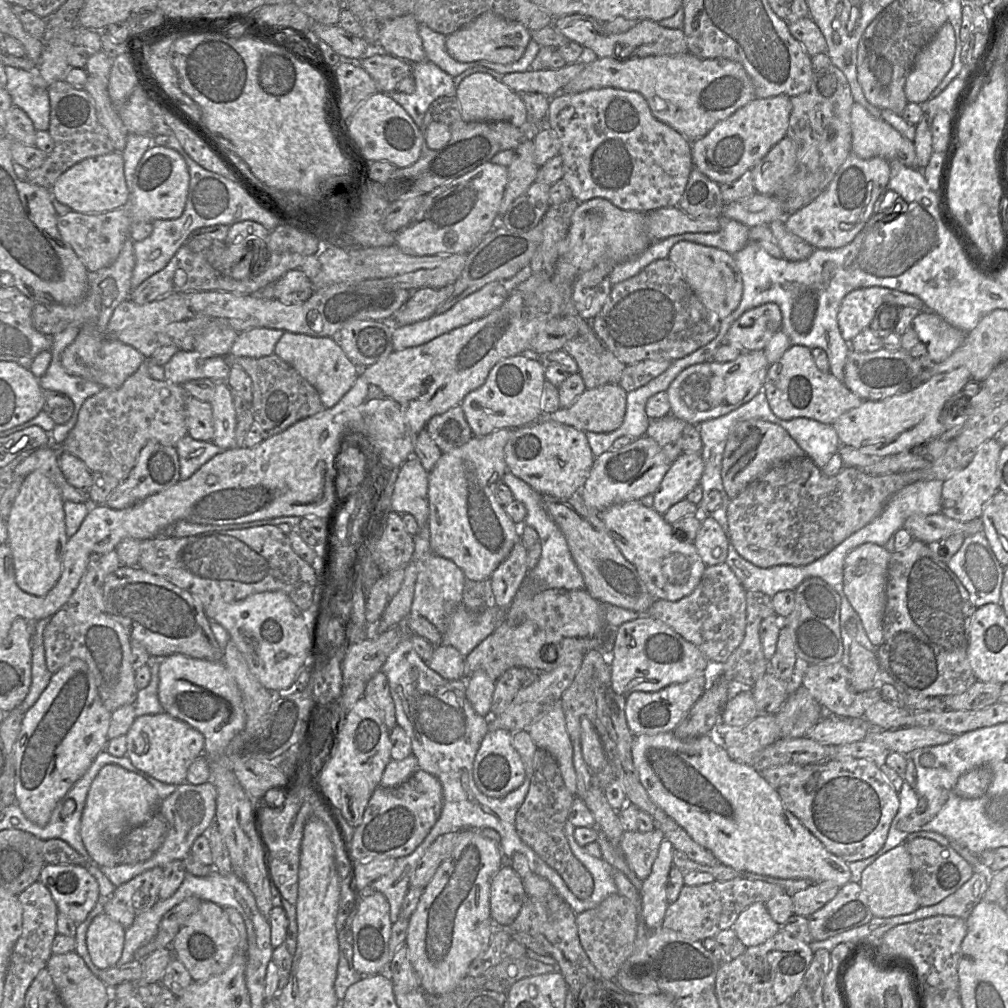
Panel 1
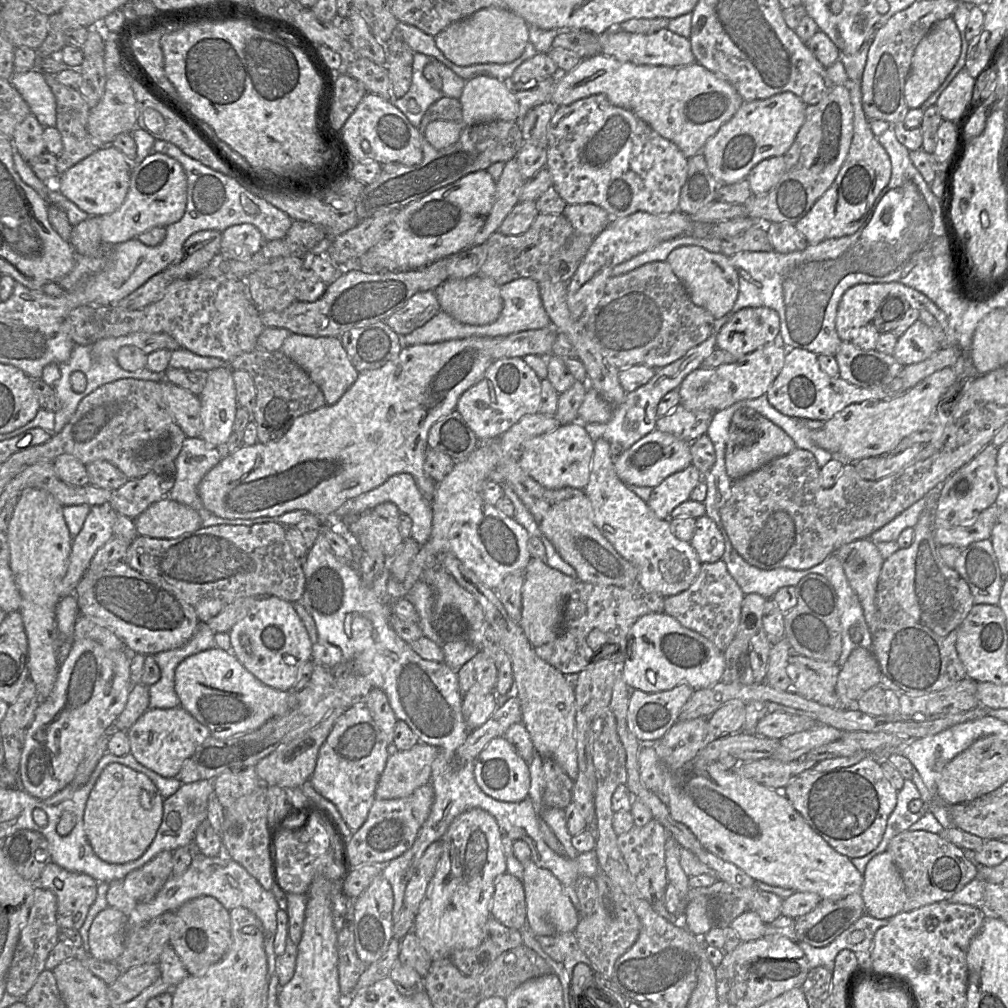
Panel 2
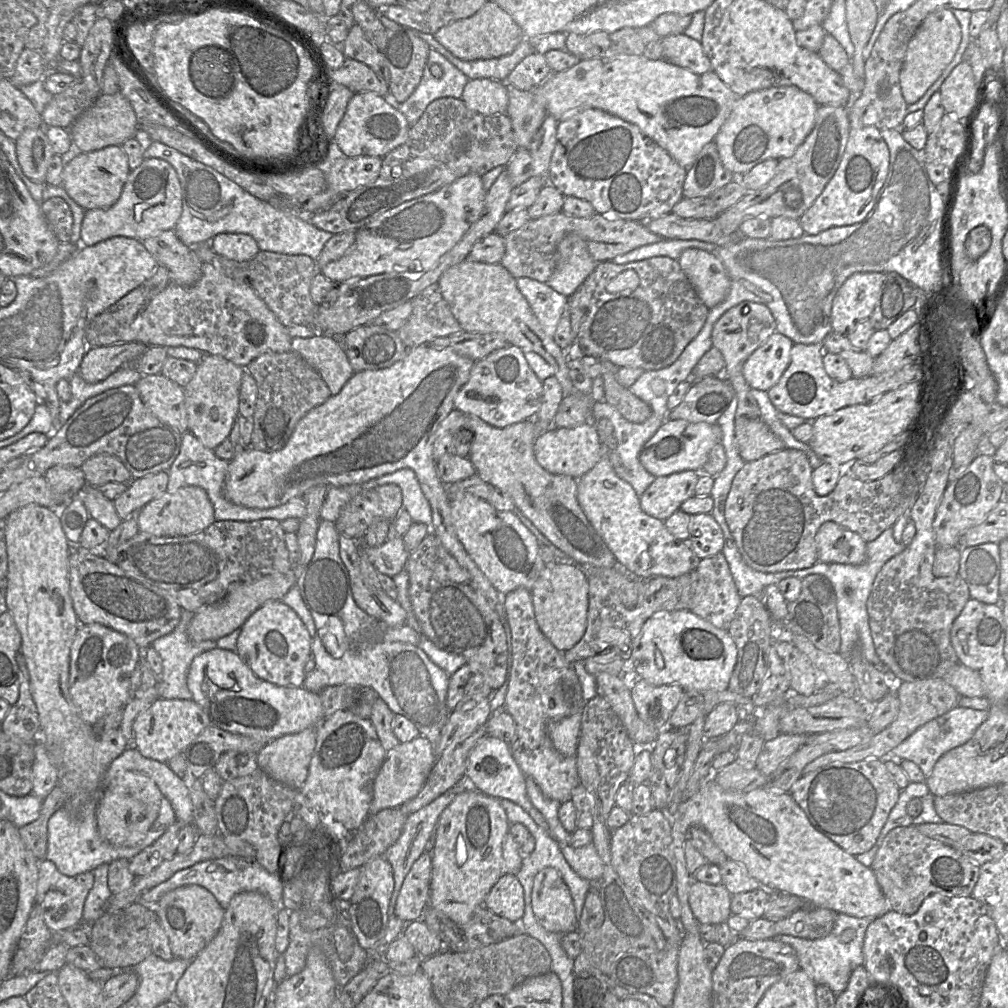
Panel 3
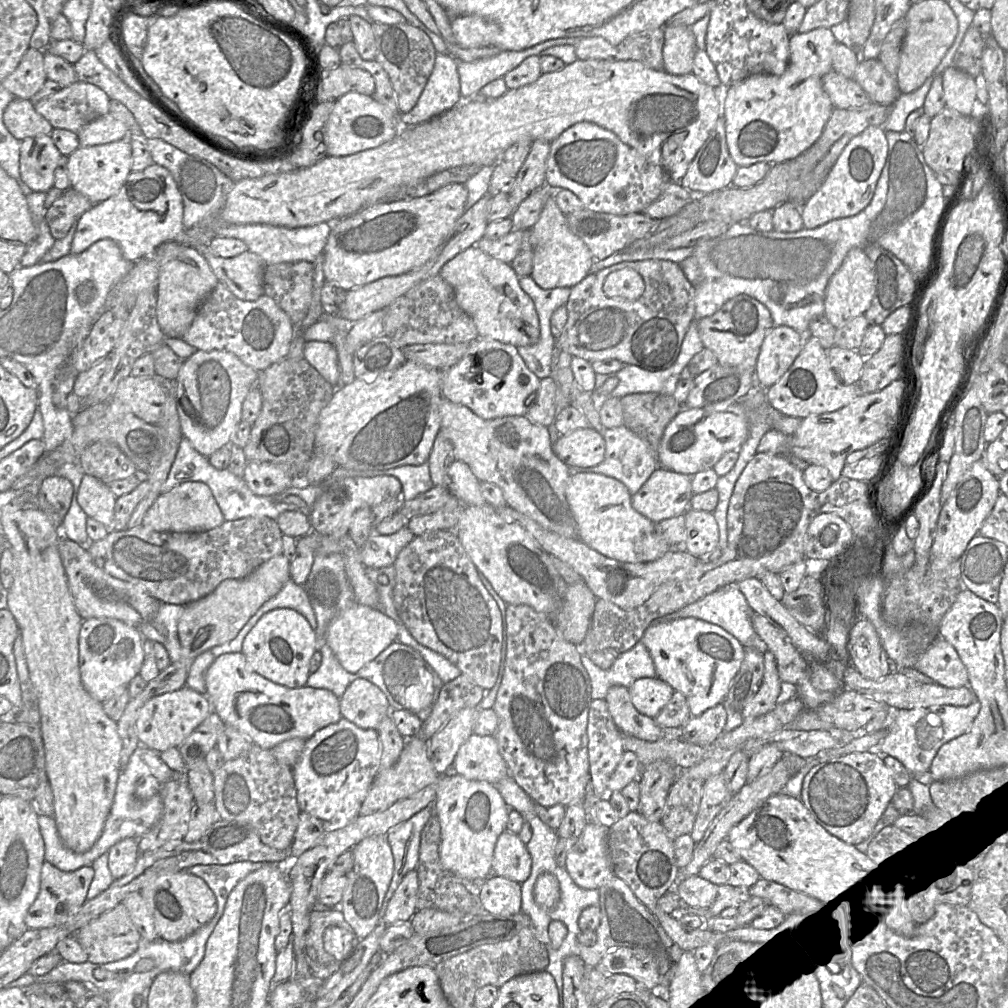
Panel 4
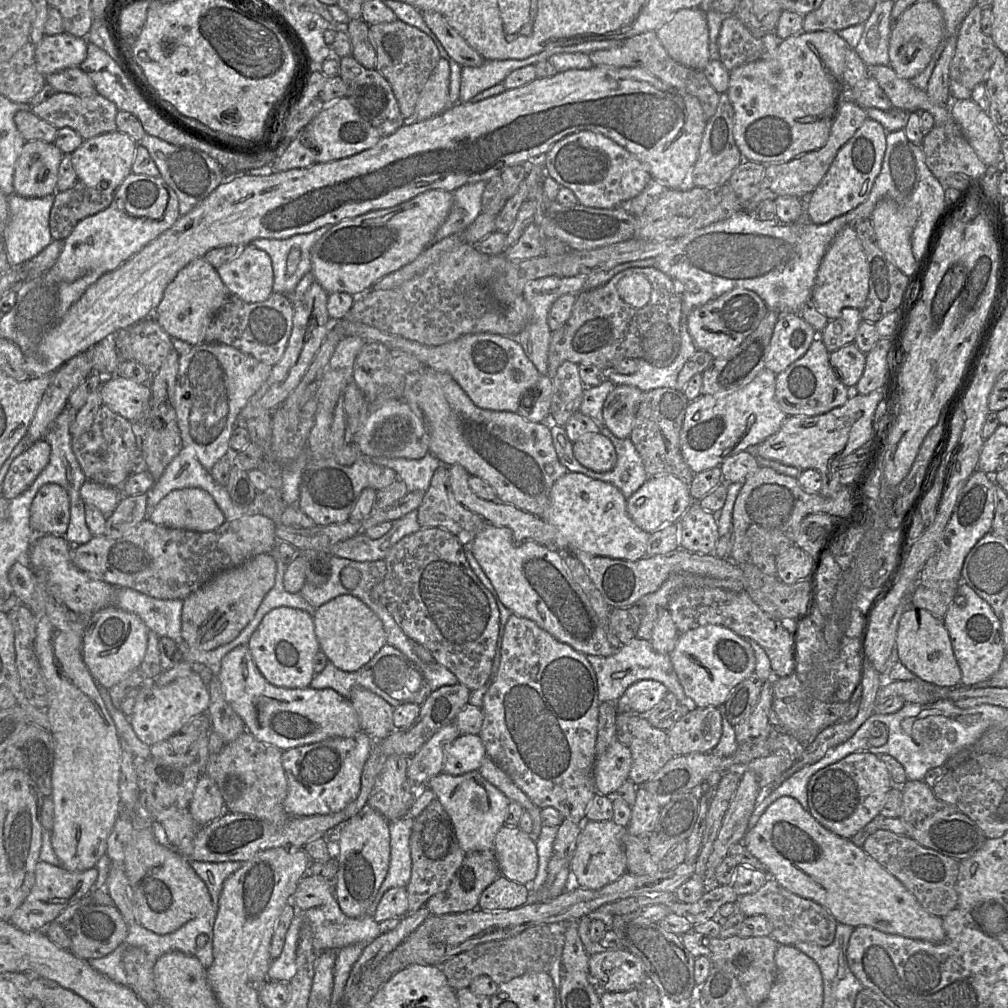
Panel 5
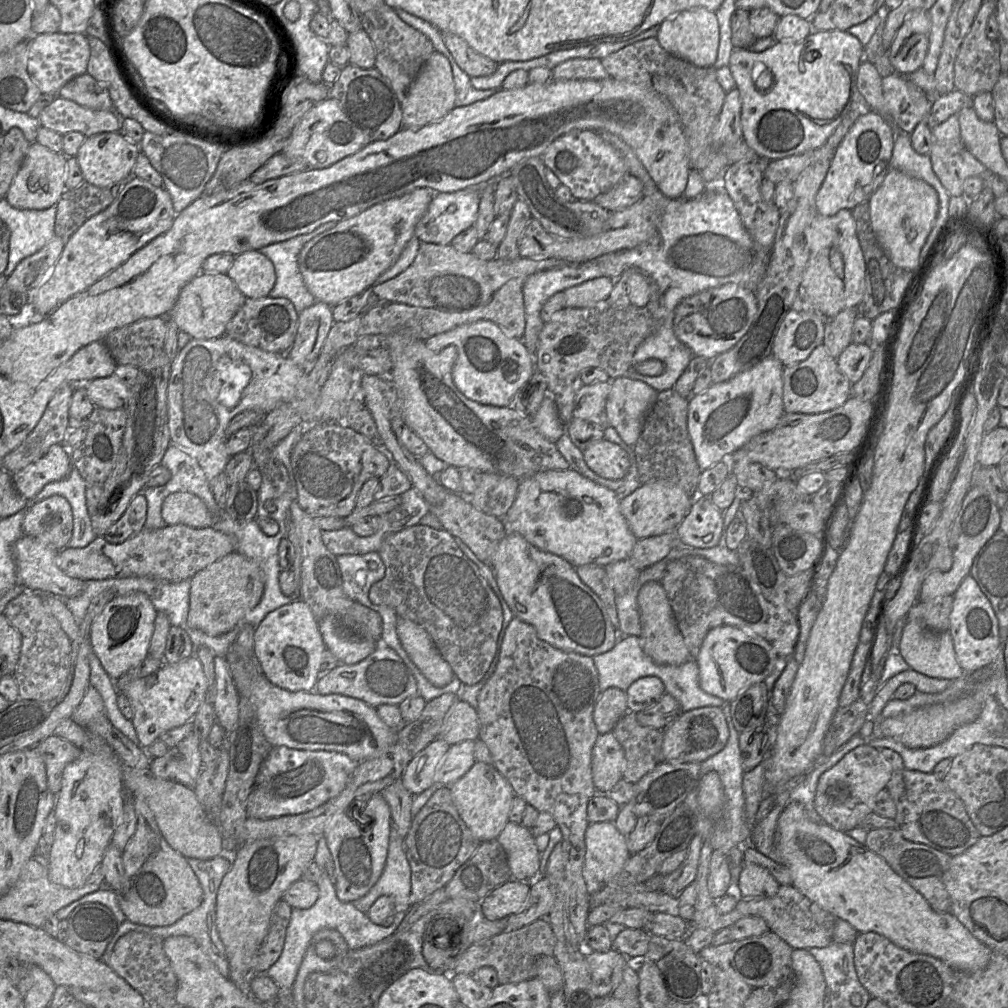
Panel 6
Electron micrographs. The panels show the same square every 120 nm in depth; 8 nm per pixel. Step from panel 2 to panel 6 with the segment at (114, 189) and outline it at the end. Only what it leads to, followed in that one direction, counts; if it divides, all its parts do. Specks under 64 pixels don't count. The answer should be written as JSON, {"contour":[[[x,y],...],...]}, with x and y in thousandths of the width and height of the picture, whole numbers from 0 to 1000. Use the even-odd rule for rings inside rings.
{"contour":[[[119,130],[102,131],[85,136],[75,153],[75,158],[84,181],[99,187],[108,187],[116,181],[127,179],[132,175],[132,168],[138,152],[138,143],[125,137]]]}

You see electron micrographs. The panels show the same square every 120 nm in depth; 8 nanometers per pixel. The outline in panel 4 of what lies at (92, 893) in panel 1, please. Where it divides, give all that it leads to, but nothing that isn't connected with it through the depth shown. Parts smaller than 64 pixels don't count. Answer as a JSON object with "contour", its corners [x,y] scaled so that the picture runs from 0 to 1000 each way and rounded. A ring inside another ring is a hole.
{"contour":[[[44,854],[40,867],[39,886],[25,909],[28,922],[43,922],[62,917],[77,906],[86,893],[86,886],[93,872],[91,859],[82,859],[71,865],[63,865]]]}

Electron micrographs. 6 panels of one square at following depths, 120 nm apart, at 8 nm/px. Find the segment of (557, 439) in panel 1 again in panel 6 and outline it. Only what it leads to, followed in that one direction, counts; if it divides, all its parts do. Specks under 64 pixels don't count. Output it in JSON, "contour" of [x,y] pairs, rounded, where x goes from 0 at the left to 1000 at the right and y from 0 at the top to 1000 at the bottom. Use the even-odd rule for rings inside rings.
{"contour":[[[599,435],[585,441],[577,449],[583,464],[600,475],[614,476],[625,464],[622,448],[613,440]]]}

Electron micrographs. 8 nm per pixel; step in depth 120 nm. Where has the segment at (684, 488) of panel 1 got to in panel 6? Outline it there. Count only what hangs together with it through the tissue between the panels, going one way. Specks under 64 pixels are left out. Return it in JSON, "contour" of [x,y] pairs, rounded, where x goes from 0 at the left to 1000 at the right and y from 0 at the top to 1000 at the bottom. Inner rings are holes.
{"contour":[[[653,476],[637,480],[625,491],[618,494],[615,497],[615,506],[625,527],[634,536],[661,528],[669,528],[683,510],[687,496],[672,480]]]}

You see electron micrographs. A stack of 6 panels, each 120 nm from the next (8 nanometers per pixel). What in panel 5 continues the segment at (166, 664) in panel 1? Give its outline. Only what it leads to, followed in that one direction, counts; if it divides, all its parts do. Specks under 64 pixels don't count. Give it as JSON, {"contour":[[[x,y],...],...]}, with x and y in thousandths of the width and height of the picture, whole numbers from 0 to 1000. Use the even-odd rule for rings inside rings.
{"contour":[[[246,639],[238,640],[223,650],[216,672],[224,695],[239,711],[255,734],[279,745],[332,731],[345,732],[358,725],[354,707],[346,693],[328,683],[286,684],[268,679],[259,669]]]}

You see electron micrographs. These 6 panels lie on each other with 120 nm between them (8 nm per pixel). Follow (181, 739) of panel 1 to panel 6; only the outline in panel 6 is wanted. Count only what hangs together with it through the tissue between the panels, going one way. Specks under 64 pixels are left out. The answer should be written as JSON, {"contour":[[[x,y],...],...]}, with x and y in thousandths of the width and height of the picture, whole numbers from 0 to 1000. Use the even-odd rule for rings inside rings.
{"contour":[[[190,649],[176,658],[163,658],[155,668],[130,677],[120,688],[127,691],[132,700],[133,723],[138,739],[146,746],[146,742],[162,727],[191,715],[199,699],[207,692],[207,680],[200,658]]]}

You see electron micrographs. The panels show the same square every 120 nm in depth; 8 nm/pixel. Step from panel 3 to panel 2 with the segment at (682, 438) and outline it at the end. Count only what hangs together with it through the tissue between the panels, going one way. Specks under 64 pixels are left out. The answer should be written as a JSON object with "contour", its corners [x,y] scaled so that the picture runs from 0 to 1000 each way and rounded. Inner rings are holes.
{"contour":[[[650,426],[609,453],[609,464],[612,472],[621,481],[649,484],[664,471],[680,465],[686,458],[685,439]]]}

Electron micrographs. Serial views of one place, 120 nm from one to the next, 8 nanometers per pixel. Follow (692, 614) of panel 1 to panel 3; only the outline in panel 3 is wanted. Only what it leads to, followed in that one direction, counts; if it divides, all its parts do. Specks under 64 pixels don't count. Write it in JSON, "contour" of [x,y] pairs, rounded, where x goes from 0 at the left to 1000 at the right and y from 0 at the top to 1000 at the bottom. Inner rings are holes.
{"contour":[[[714,548],[691,556],[689,566],[691,580],[685,606],[710,623],[722,625],[736,593],[732,589],[719,553]]]}

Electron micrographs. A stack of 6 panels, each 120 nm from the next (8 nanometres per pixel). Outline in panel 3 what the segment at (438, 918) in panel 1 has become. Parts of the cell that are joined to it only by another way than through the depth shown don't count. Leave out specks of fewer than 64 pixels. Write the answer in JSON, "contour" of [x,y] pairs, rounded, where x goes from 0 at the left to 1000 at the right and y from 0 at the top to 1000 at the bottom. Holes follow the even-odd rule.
{"contour":[[[476,784],[452,789],[438,807],[431,826],[426,899],[454,919],[462,918],[500,865],[499,835],[505,824],[496,793]]]}

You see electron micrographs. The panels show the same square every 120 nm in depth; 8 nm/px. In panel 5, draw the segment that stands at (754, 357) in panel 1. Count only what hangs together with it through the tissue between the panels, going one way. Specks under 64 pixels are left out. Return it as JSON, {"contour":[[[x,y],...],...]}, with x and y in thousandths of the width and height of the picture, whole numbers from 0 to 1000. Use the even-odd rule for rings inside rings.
{"contour":[[[774,312],[768,324],[759,365],[770,372],[796,354],[813,331],[794,312]]]}

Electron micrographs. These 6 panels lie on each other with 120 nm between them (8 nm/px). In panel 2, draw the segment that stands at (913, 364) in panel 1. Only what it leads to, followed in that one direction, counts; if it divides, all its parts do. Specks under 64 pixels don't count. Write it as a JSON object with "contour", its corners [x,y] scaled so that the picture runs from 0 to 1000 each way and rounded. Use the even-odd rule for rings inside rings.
{"contour":[[[835,338],[829,351],[832,374],[855,385],[884,380],[897,364],[884,351],[856,347],[845,339]]]}

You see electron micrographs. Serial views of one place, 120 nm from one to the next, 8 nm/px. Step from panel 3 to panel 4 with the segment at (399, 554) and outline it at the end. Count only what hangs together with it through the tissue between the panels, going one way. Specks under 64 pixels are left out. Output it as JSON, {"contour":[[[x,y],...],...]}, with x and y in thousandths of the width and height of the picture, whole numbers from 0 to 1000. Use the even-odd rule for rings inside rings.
{"contour":[[[404,522],[386,531],[370,527],[363,539],[355,544],[355,556],[362,563],[379,563],[389,562],[397,547],[406,540],[412,531]]]}

